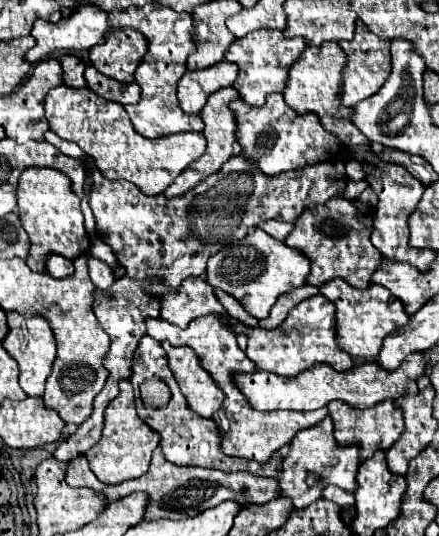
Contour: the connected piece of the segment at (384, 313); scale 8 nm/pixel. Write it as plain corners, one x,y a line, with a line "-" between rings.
334,279
320,285
320,295
324,295
336,307
336,333
338,333
336,341
338,347
348,355
374,359
382,349
384,337
394,329
406,325
406,321
410,321
410,317
404,311
404,305
382,285
354,289
342,283
342,279

